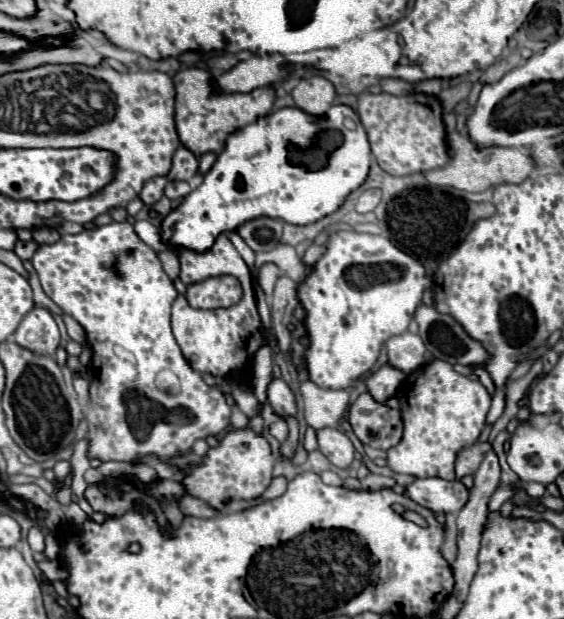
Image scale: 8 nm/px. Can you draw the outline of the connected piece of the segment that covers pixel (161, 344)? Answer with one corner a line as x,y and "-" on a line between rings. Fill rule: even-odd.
113,222
113,224
107,224
107,226
99,226
99,228
95,228
95,230
83,230
81,234
63,235
59,242
49,244
49,246
41,244
41,246
37,248
37,252
33,254
31,264
33,264
33,268
35,268
35,272
37,272
39,280
41,280
41,286
43,286
43,290
45,290
45,294
47,294
65,314
69,314
71,318
75,318
75,320
83,326
83,330
85,330
85,334
87,334
87,344
91,346
91,364
89,364
89,374
91,374
91,390
89,390
89,392
91,392
91,400
89,400
89,404
85,406
85,422
87,422
87,428
89,428
89,430
87,430
87,438
91,440
91,446
89,446
89,456
91,456
91,458
99,458
99,460
103,460
103,462
107,462
107,460
131,462
133,458
143,456
143,454
157,454
161,460
167,460
167,458
171,458
171,456
187,454
197,438
207,438
209,434
219,434
221,430
227,428
229,416
231,416
231,408
227,406
227,402
225,402
225,398
223,398
223,392
221,392
219,388
213,388
213,386
207,386
207,384
205,384
205,380
201,378
201,374
195,372
195,370
185,362
179,344
177,344
175,338
173,338
171,320
169,320
169,318
171,318
171,304
173,304
173,300
177,298
177,290
175,290
171,278
165,274
165,270
163,270
163,266
161,266
157,254
155,254
147,244
143,244
143,240
139,240
139,236
135,234
135,230
133,230
133,226
131,226
129,222
121,222
121,224
119,224
119,222
-
161,370
171,370
171,372
177,374
177,378
179,378
179,392
177,392
177,394
167,394
167,392
163,392
163,390
159,390
159,388
155,386
155,378
157,378
157,374
159,374

